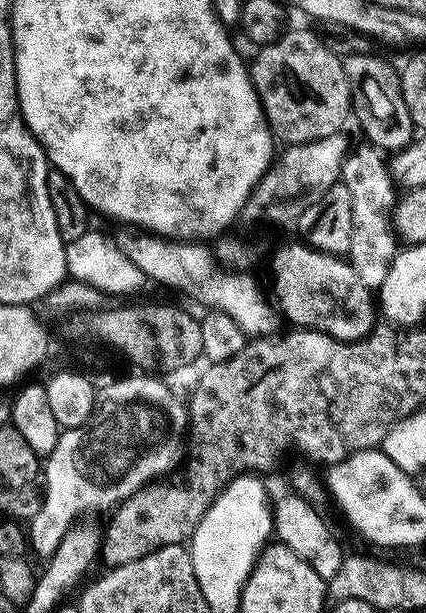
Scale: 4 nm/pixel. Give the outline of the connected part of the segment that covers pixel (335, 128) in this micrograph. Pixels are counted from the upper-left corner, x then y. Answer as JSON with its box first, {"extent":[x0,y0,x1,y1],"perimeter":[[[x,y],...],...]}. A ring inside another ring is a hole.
{"extent":[249,30,353,144],"perimeter":[[[284,30],[275,43],[268,43],[258,48],[259,56],[250,60],[249,70],[251,84],[263,103],[263,116],[271,126],[271,134],[284,144],[297,144],[315,141],[340,132],[347,119],[347,114],[353,111],[353,92],[351,82],[343,68],[342,58],[334,55],[311,31]]]}

